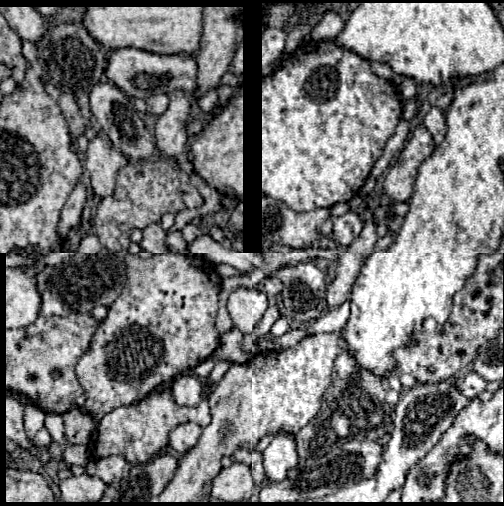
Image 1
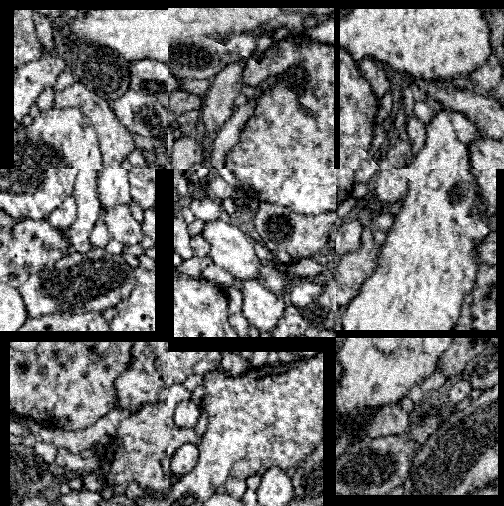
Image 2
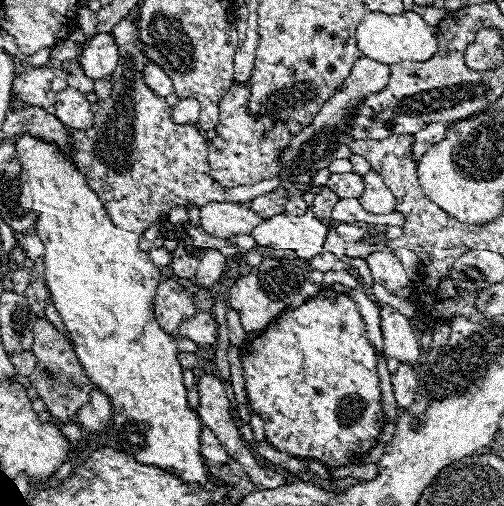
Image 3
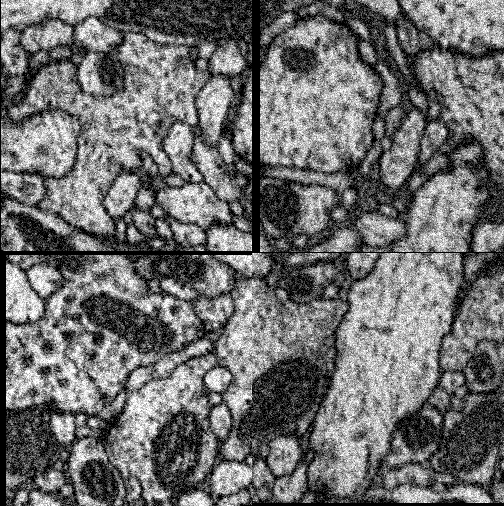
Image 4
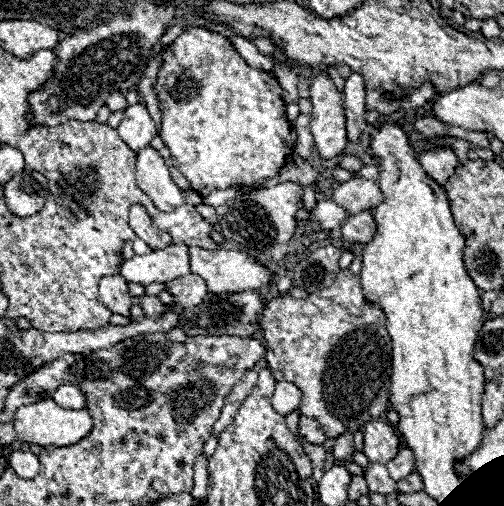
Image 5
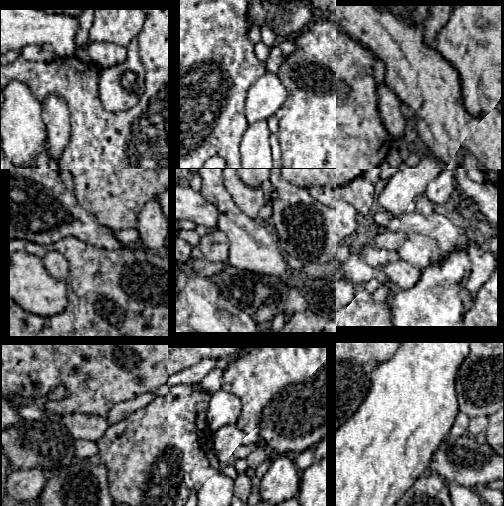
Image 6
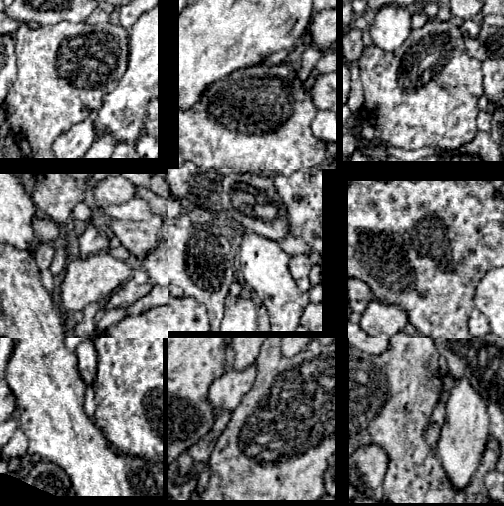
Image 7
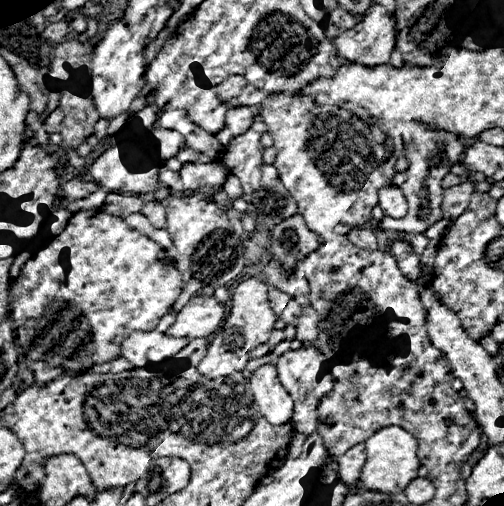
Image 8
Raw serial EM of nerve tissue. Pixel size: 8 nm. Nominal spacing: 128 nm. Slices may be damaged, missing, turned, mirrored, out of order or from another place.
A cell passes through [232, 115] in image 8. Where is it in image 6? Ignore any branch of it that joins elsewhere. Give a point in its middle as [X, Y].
[400, 272]

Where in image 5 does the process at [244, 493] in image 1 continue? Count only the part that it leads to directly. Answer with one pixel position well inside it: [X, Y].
[332, 488]

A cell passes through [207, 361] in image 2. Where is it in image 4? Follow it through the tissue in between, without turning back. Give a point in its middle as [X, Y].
[215, 312]

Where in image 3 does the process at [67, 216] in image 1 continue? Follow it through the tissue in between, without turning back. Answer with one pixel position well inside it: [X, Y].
[433, 133]

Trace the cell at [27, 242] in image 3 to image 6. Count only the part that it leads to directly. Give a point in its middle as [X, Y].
[477, 426]

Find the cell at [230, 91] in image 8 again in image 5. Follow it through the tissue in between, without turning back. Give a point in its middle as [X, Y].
[439, 164]

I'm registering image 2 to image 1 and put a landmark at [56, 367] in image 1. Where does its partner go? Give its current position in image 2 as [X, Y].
[72, 383]

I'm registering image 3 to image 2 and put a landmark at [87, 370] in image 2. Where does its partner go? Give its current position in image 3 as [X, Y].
[301, 47]

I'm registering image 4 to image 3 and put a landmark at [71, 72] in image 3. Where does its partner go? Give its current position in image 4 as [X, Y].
[265, 480]

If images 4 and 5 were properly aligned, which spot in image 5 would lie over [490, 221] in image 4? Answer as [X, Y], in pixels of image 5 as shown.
[440, 133]

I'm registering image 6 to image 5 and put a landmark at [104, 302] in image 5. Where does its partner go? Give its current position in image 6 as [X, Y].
[141, 213]

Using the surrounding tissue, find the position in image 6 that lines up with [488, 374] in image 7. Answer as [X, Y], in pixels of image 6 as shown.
[32, 199]

